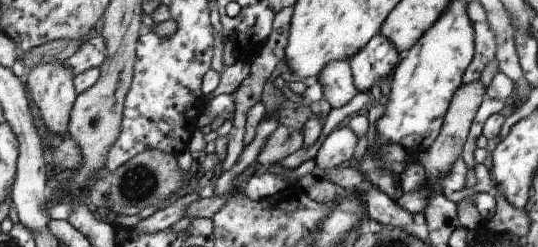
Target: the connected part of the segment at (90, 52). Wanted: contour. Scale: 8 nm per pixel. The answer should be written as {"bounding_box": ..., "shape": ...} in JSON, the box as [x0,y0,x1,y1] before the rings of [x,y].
{"bounding_box":[62,35,105,75],"shape":[[[93,35],[85,39],[77,51],[65,58],[62,63],[75,75],[89,68],[98,68],[104,60],[105,52],[105,42],[102,37]]]}

